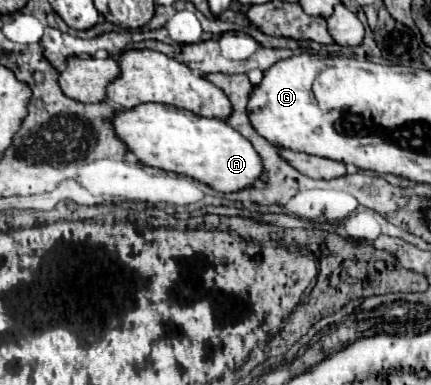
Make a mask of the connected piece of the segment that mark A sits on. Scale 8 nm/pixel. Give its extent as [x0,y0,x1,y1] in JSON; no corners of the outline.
[110,104,262,192]

